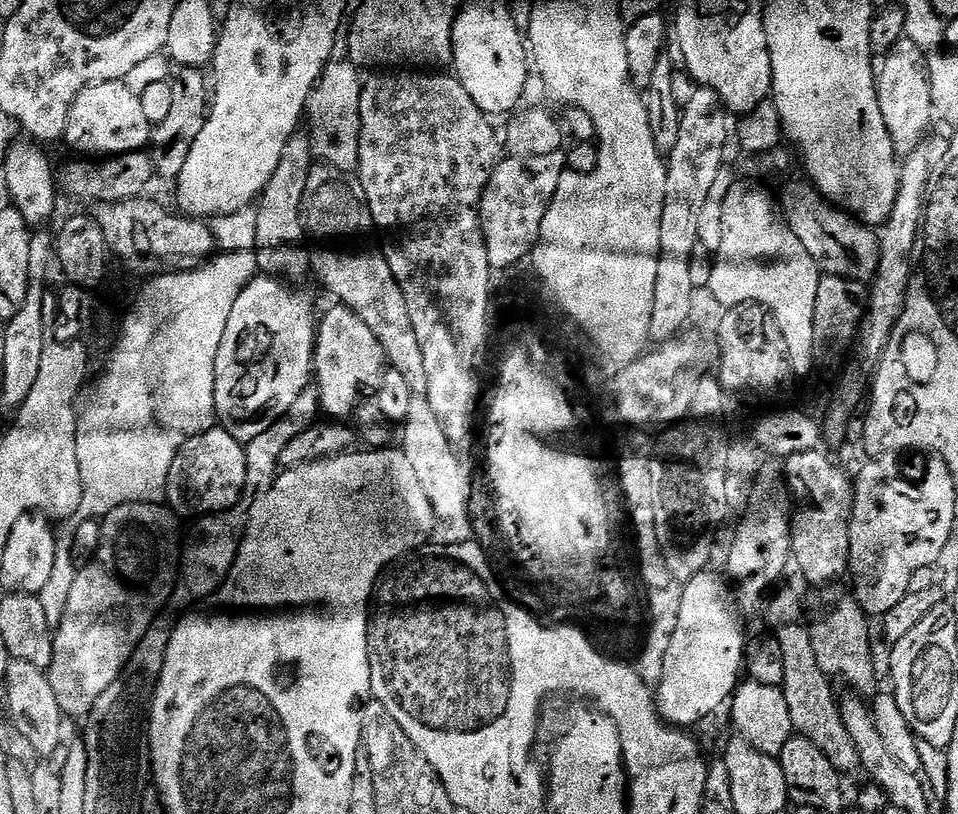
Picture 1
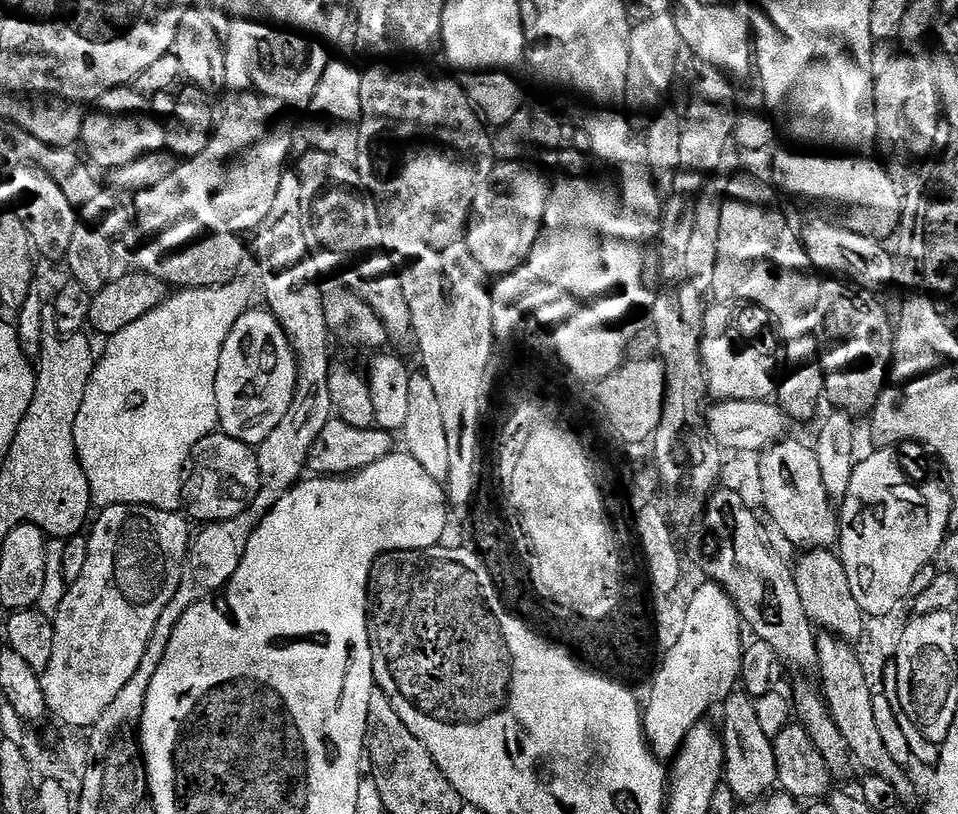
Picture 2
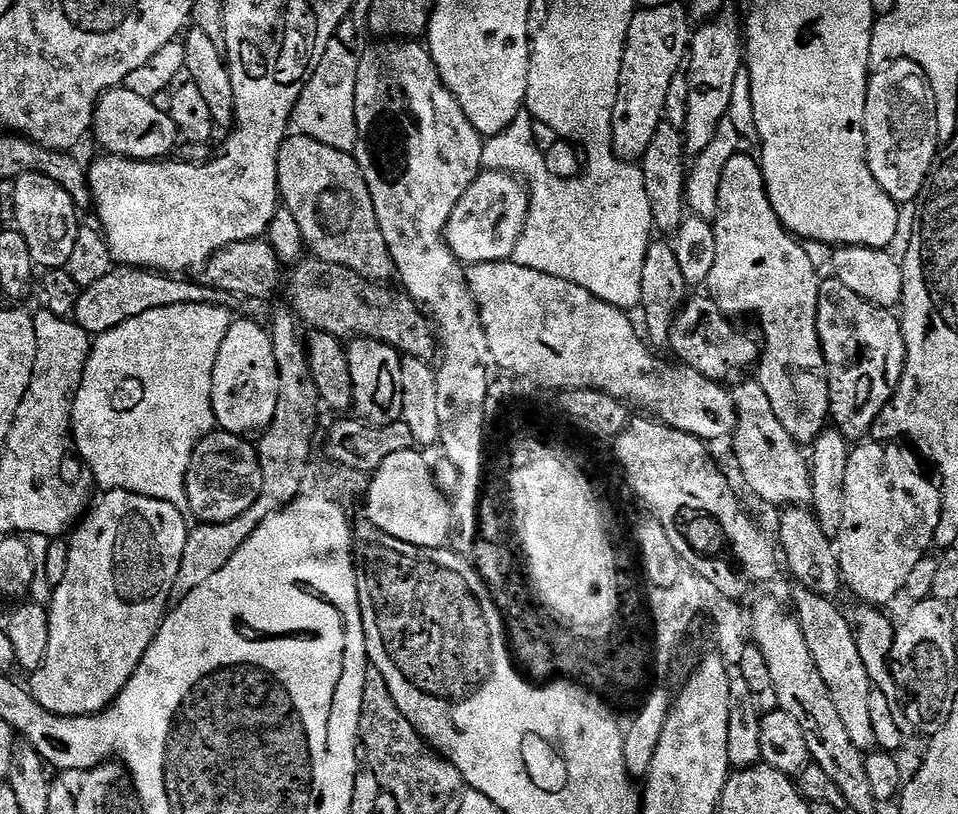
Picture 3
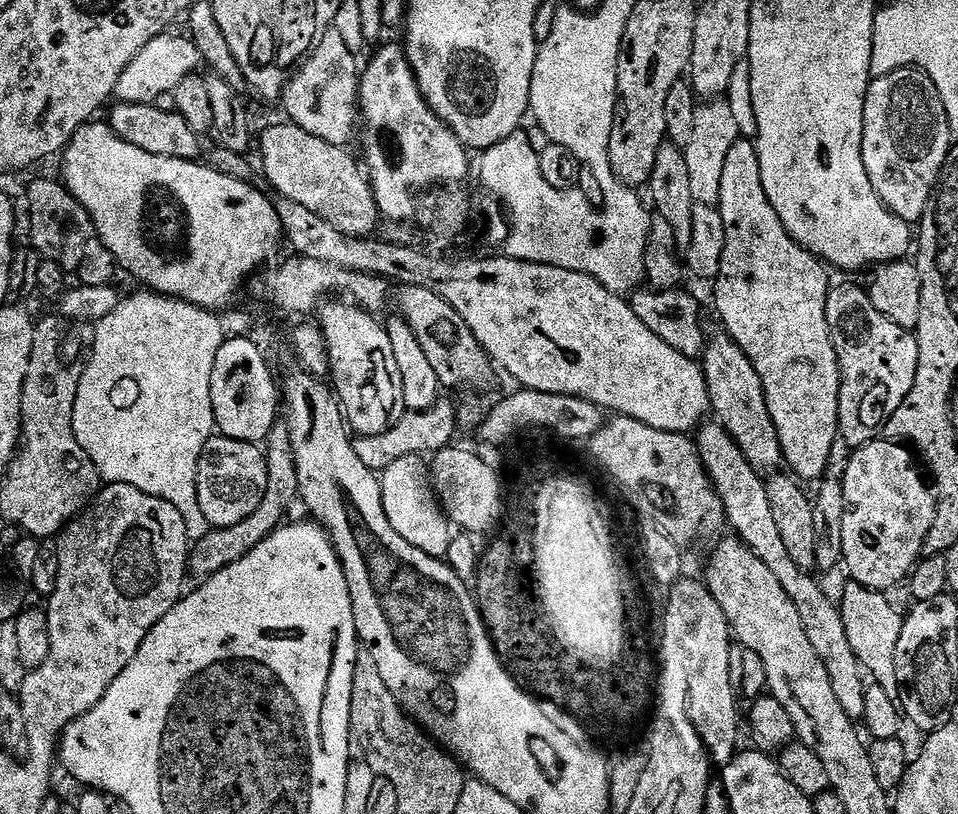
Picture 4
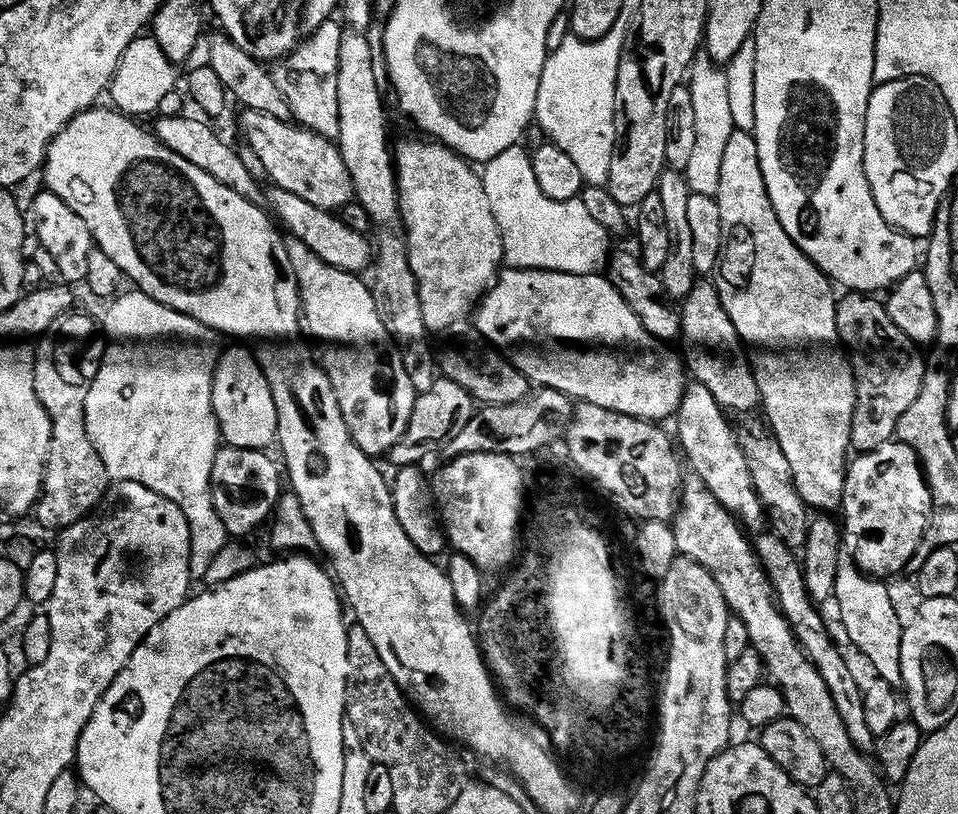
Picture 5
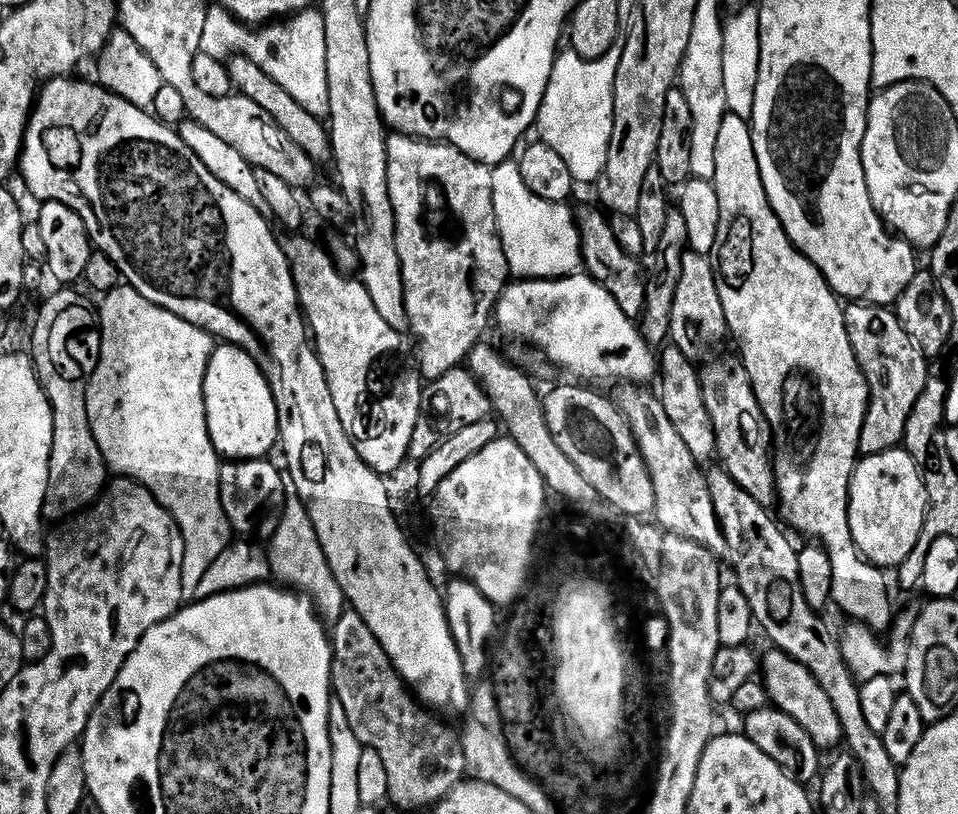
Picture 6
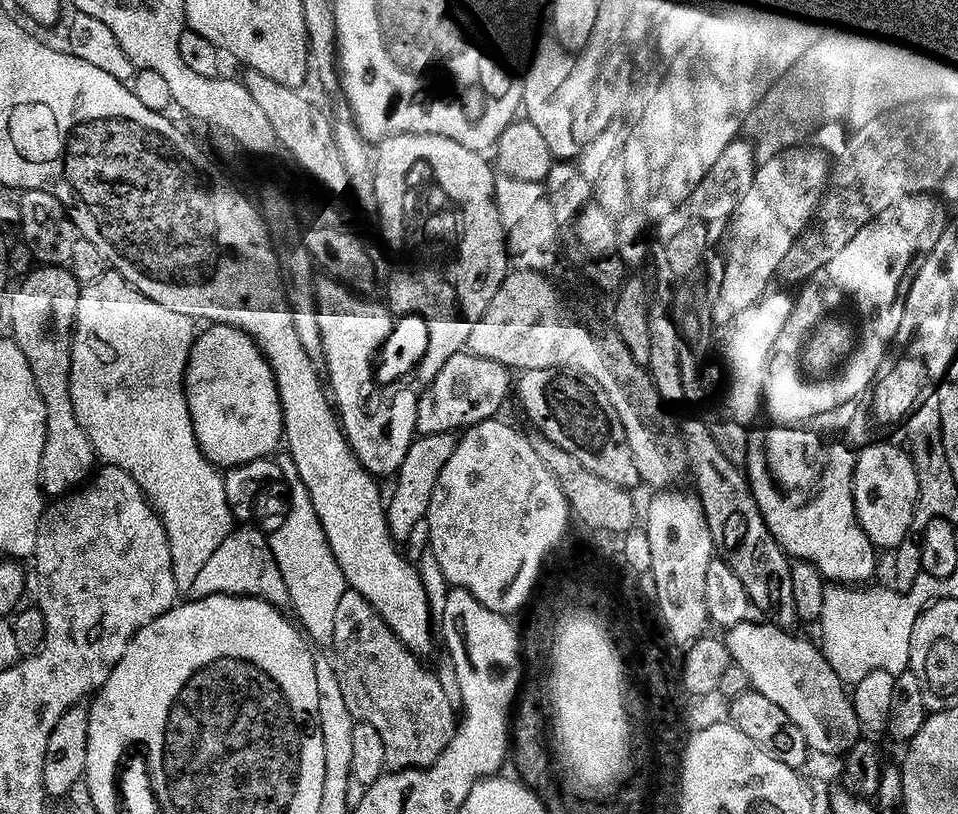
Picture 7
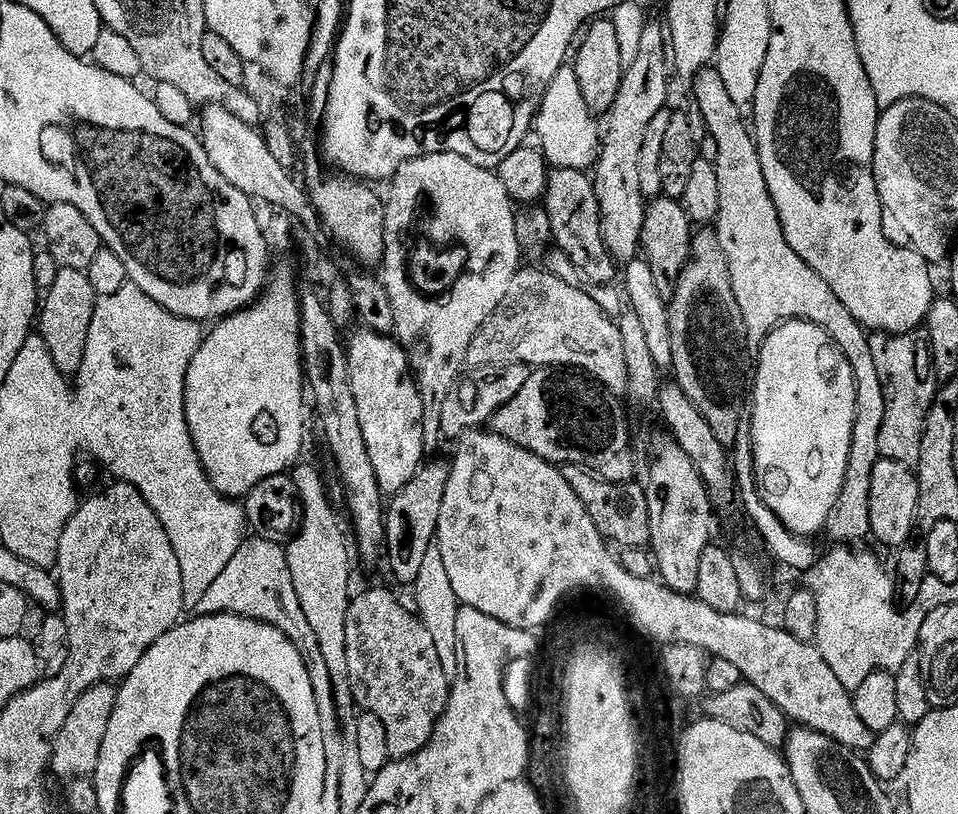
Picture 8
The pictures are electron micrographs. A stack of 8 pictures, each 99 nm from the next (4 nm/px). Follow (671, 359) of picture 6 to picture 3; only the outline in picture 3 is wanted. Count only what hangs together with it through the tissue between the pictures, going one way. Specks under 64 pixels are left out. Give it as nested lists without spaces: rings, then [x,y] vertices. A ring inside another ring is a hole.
[[[799,586],[793,587],[792,600],[796,603],[794,615],[800,624],[802,638],[806,638],[806,646],[810,646],[810,655],[814,658],[814,666],[818,666],[818,674],[822,674],[822,682],[826,682],[826,690],[830,690],[830,702],[834,702],[834,710],[842,718],[846,726],[846,735],[854,741],[854,746],[865,754],[876,748],[874,725],[870,723],[870,694],[874,691],[870,674],[866,674],[866,666],[862,666],[862,654],[858,654],[858,642],[851,619],[844,617],[844,612],[835,603],[835,599],[819,596]]]

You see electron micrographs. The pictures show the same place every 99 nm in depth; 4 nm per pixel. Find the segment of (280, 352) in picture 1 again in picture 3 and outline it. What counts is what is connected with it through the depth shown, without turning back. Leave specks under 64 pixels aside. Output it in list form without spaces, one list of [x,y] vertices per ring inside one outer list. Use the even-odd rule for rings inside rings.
[[[233,319],[226,338],[222,338],[222,350],[218,350],[212,375],[212,409],[217,425],[237,434],[263,433],[274,418],[279,393],[278,362],[274,362],[269,329],[252,320]]]

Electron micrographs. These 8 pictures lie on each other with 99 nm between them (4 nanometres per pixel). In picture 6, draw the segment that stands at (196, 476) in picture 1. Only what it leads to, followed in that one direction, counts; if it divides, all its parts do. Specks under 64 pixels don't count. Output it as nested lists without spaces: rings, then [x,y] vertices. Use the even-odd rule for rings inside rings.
[[[271,459],[228,462],[220,470],[220,501],[233,533],[260,542],[271,541],[284,517],[284,485],[286,476],[271,464]]]

